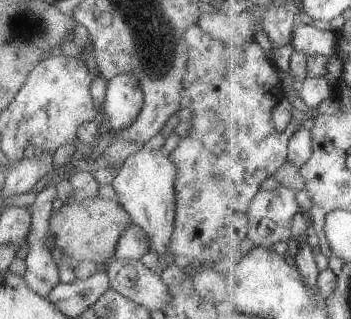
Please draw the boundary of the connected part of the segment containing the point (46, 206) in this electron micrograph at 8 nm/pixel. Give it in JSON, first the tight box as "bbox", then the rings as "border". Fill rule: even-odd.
{"bbox":[22,184,60,298],"border":[[[55,184],[47,185],[38,192],[31,206],[32,227],[27,235],[28,254],[26,271],[22,276],[29,288],[39,296],[48,298],[49,292],[60,282],[57,264],[48,245],[49,221],[52,215],[52,202],[58,197]]]}

